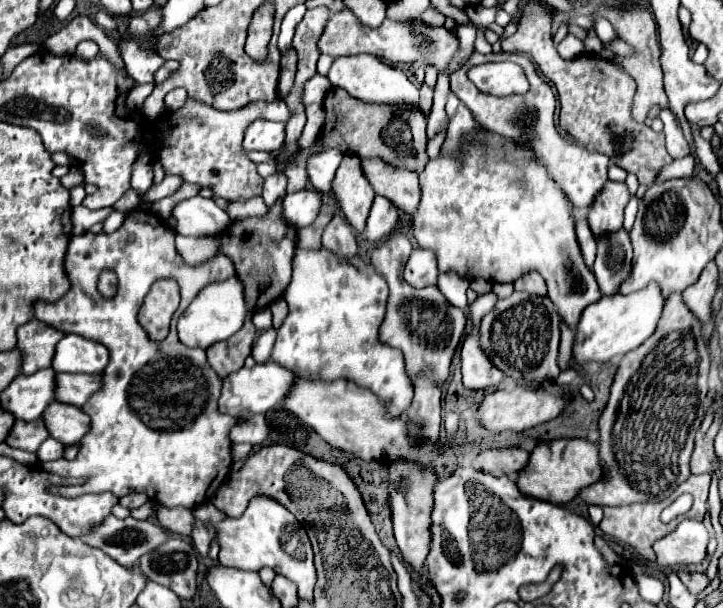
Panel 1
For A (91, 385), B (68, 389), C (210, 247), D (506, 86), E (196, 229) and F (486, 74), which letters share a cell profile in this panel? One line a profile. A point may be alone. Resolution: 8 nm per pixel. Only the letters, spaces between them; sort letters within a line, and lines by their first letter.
A B
C
D F
E

